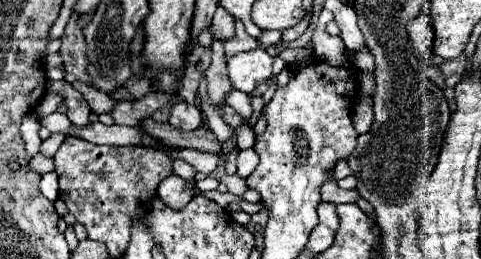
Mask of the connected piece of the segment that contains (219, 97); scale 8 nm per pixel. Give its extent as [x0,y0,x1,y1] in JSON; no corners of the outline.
[206,48,234,105]

